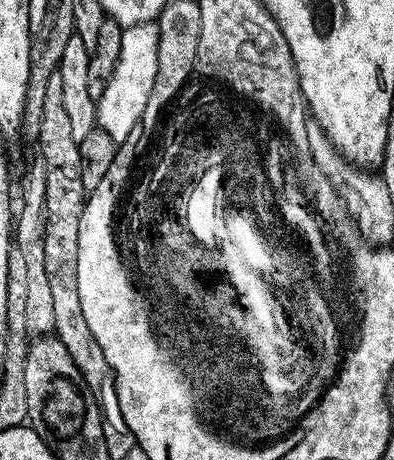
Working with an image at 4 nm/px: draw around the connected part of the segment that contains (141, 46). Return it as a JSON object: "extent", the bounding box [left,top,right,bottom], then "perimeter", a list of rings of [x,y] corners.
{"extent":[97,23,157,146],"perimeter":[[[157,23],[137,24],[123,28],[120,42],[120,62],[116,62],[116,74],[108,82],[104,94],[98,99],[97,127],[103,128],[112,136],[118,146],[124,145],[126,139],[141,125],[148,96],[152,92],[157,74]]]}

